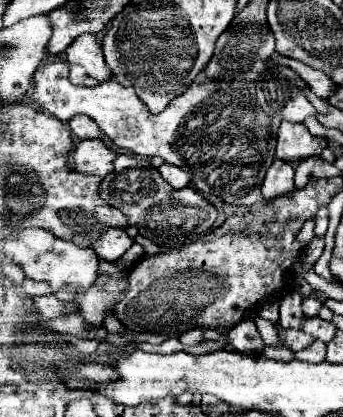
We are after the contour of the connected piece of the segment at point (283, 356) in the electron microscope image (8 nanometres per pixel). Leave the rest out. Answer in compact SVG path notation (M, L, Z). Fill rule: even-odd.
M265 346L265 348L261 350L261 356L263 356L263 358L269 358L269 360L279 360L279 362L289 362L289 360L293 358L293 352L291 352L291 350L287 350L287 348L281 348L281 346L277 346L277 348L271 348L271 346Z

